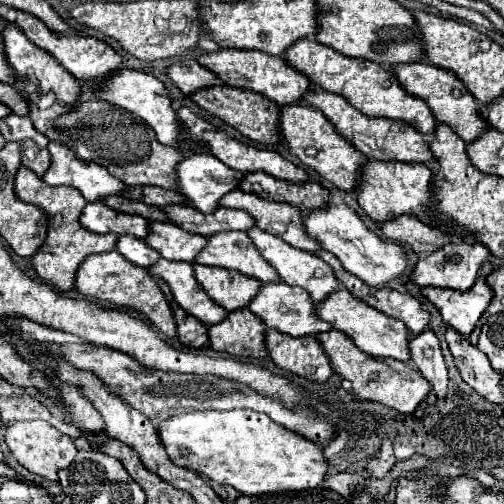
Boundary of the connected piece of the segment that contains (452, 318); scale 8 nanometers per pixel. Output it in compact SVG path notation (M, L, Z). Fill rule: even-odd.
M485 262L483 268L479 270L475 284L465 292L451 290L451 288L425 286L421 288L421 294L441 312L447 326L455 328L463 336L469 336L477 320L485 312L487 304L491 302L491 288L487 288L487 282L485 282L491 270L493 266Z

